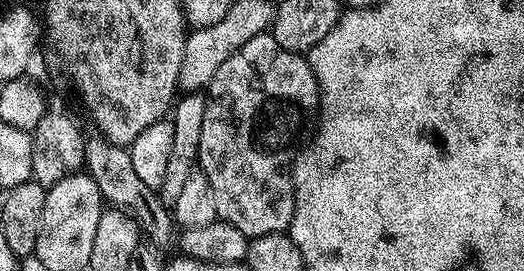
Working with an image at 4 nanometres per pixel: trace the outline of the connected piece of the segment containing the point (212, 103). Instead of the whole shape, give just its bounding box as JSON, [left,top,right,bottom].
[197,32,321,240]

